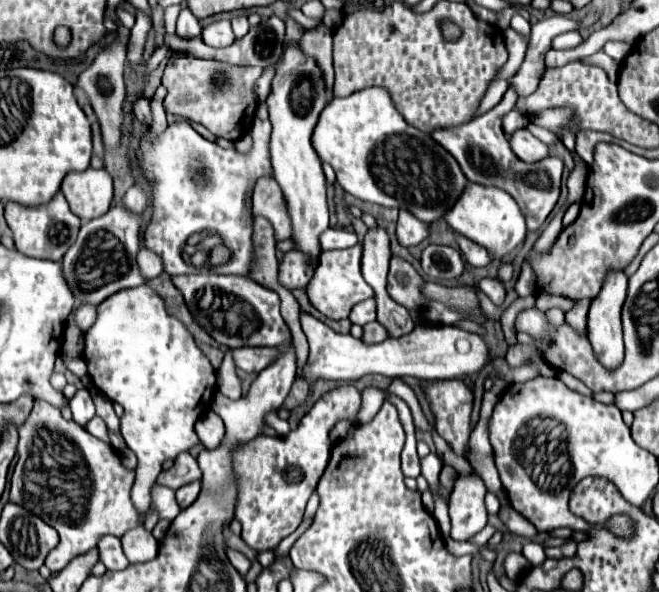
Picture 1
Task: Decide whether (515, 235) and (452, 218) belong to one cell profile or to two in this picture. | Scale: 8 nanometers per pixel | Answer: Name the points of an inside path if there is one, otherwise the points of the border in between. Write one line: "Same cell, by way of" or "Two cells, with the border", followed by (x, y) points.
Same cell, by way of (517, 233), (507, 224), (462, 213)

